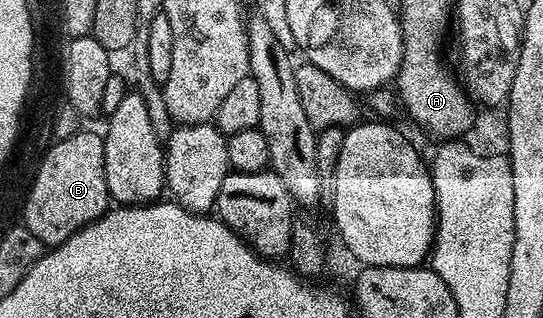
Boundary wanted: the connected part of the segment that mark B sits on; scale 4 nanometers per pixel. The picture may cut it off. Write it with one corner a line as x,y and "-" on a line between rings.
81,129
74,137
59,140
58,145
46,153
48,163
43,162
40,183
32,191
32,207
28,207
26,218
32,223
32,231
41,237
49,248
65,243
95,219
101,219
109,210
110,200
106,189
104,172
103,134

